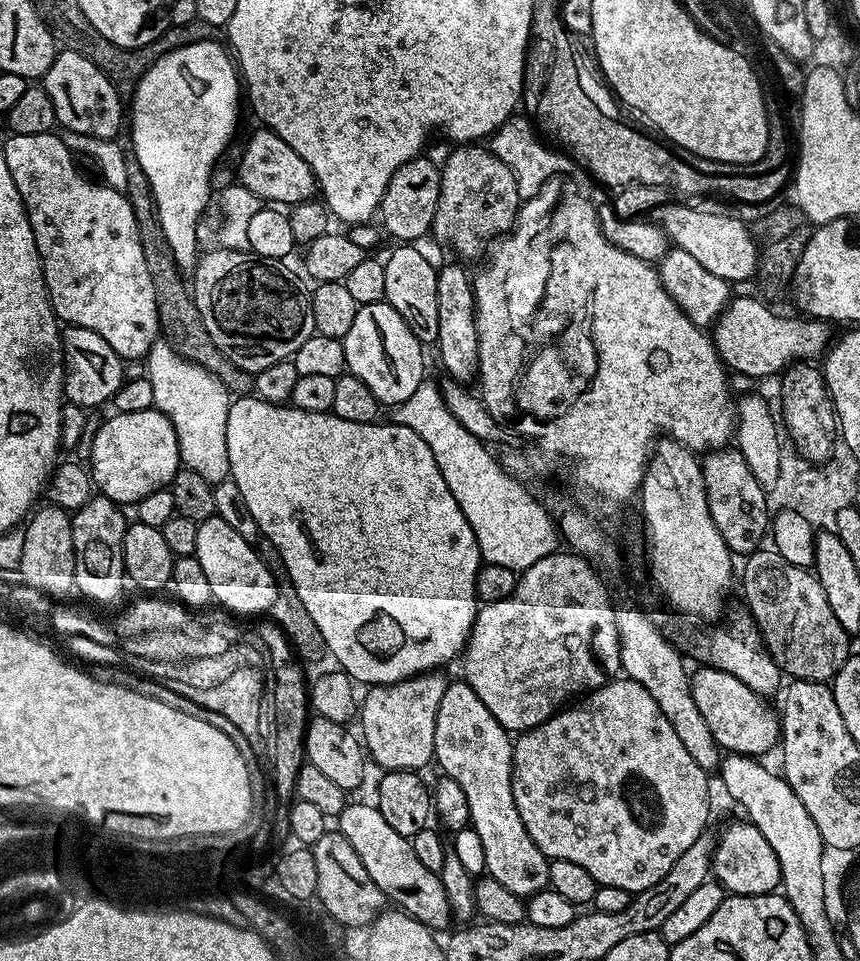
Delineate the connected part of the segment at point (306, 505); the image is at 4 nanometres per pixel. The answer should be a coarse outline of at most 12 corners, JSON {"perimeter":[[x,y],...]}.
{"perimeter":[[237,395],[230,479],[341,669],[440,670],[480,547],[410,426]]}

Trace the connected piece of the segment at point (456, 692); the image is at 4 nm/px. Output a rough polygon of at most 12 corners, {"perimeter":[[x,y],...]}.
{"perimeter":[[463,682],[434,722],[491,879],[526,898],[548,858],[522,825],[506,729]]}

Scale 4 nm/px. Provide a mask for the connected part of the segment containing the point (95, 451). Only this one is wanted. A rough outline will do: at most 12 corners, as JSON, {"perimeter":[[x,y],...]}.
{"perimeter":[[156,407],[116,412],[92,440],[99,495],[134,506],[179,472]]}

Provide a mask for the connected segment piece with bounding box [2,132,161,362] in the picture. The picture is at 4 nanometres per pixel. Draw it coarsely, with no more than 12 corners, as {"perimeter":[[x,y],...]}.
{"perimeter":[[59,135],[2,144],[53,312],[143,361],[161,335],[127,195]]}

